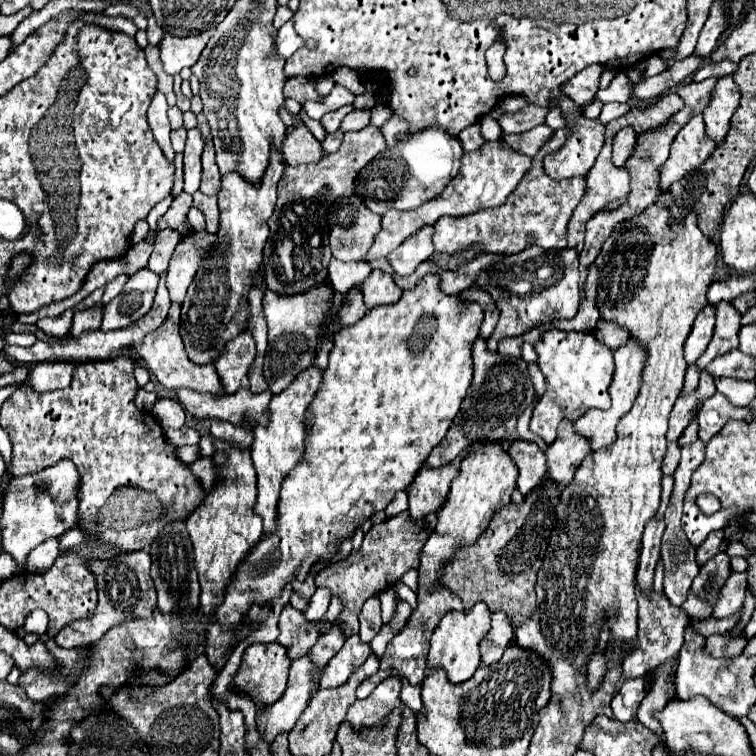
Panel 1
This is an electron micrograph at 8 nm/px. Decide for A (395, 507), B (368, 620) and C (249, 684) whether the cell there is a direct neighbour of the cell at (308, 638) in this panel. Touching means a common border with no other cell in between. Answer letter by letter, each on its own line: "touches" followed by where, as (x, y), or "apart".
A: apart
B: apart
C: touches (286, 649)

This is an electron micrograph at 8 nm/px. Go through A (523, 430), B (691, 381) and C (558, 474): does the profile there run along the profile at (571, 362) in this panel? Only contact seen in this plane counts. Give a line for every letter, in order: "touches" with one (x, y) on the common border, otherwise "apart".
A: touches (530, 428)
B: apart
C: touches (558, 426)

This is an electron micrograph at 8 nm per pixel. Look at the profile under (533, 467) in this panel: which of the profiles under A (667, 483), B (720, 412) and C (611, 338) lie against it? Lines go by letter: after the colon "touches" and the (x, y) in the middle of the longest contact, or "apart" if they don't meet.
A: apart
B: apart
C: apart

